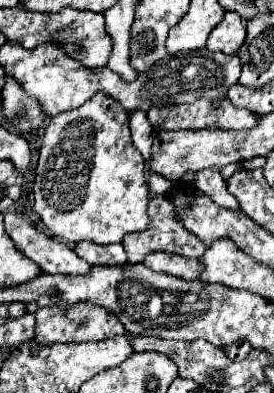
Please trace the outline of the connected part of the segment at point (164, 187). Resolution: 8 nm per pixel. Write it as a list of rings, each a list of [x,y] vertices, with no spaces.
[[[149,173],[149,189],[155,193],[155,195],[169,195],[173,191],[173,185],[171,181],[165,181],[161,175],[155,175],[155,173]]]

